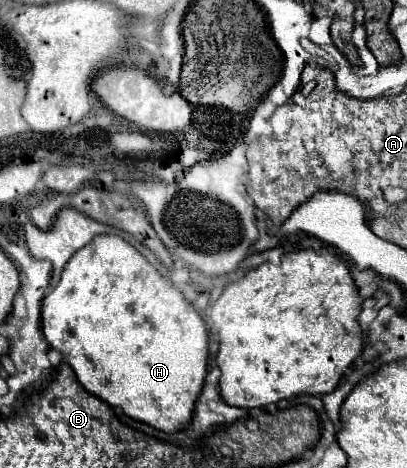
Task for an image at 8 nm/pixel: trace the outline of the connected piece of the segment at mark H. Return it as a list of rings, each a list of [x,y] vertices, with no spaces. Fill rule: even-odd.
[[[97,235],[89,245],[85,245],[81,251],[77,251],[73,255],[73,259],[69,261],[69,265],[65,267],[59,285],[43,299],[43,307],[41,307],[41,321],[45,319],[45,339],[47,343],[57,349],[65,361],[73,367],[79,383],[95,397],[99,397],[101,401],[105,401],[111,407],[121,409],[127,417],[143,421],[155,429],[161,429],[165,433],[173,433],[177,429],[181,429],[183,425],[189,423],[191,413],[193,413],[193,405],[195,399],[203,387],[203,379],[207,373],[207,355],[209,355],[209,345],[207,345],[207,329],[203,319],[199,317],[199,313],[195,311],[195,307],[183,297],[183,293],[167,279],[163,277],[131,243],[127,243],[123,237],[119,235]]]

